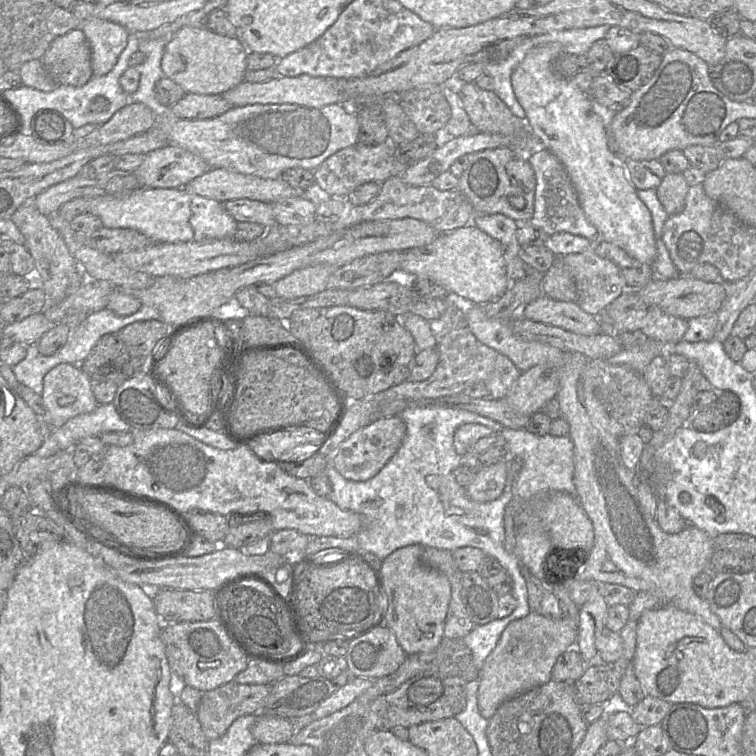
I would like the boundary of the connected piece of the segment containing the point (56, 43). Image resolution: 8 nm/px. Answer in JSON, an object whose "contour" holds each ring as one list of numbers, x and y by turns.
{"contour":[[80,28,55,38,40,61,46,73,56,83,56,87,80,87,94,75,91,49]]}

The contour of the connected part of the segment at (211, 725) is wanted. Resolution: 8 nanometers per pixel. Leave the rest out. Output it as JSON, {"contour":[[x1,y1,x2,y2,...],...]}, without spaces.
{"contour":[[233,681,203,693,198,705,196,716,203,733,208,740,223,736,235,719,241,716,257,714,263,711,270,693,270,685,238,684]]}

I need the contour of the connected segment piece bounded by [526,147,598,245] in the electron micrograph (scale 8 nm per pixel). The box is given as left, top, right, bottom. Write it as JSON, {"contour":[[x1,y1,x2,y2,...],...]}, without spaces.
{"contour":[[539,147,528,152,526,159,536,178,534,212,528,223,547,235,571,233,591,240,594,245,598,237,597,229,587,220,562,163,545,147]]}

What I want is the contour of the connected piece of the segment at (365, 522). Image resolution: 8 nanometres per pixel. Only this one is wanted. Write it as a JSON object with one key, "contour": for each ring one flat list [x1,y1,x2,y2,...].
{"contour":[[441,403,416,404,399,416,406,425,406,435,396,454,378,474,366,481,347,480,333,465,328,465,327,476,332,485,329,498,339,508,361,516,362,529,356,535,359,551,374,554,382,561,397,549,418,544,449,551,474,547,502,565,513,581,511,593,517,600,517,607,505,618,476,625,463,638,481,671,505,628,531,612,526,579,522,575,523,565,515,556,520,556,530,574,539,579,544,577,542,567,554,545,536,515,533,502,555,492,575,495,574,445,569,436,538,436,525,428,504,428,500,434,506,441,509,457,520,460,521,468,512,486,507,479,507,485,497,499,476,502,455,479,461,456,454,449,453,436,461,425,480,424,478,418,482,416]]}

